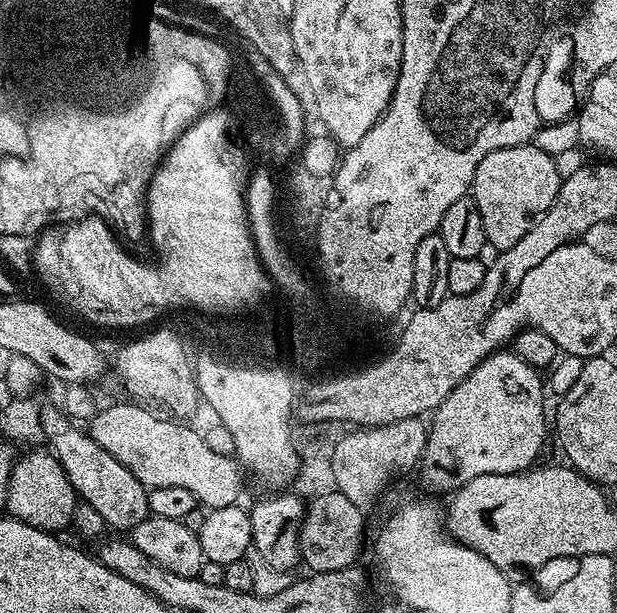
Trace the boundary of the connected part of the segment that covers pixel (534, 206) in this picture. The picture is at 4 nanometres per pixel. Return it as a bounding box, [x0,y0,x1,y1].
[471,143,563,251]

